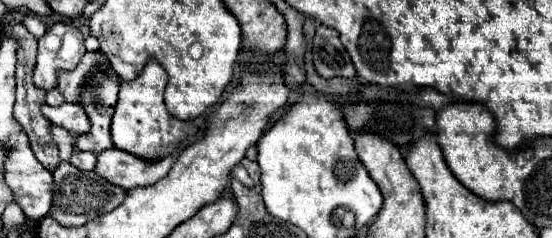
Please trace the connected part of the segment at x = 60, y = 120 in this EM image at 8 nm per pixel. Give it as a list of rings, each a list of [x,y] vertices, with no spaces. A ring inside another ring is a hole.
[[[48,104],[42,106],[42,112],[48,120],[52,120],[52,124],[66,128],[68,132],[80,136],[86,134],[90,130],[90,120],[84,112],[84,108],[80,104],[62,104],[58,108],[52,108]]]

